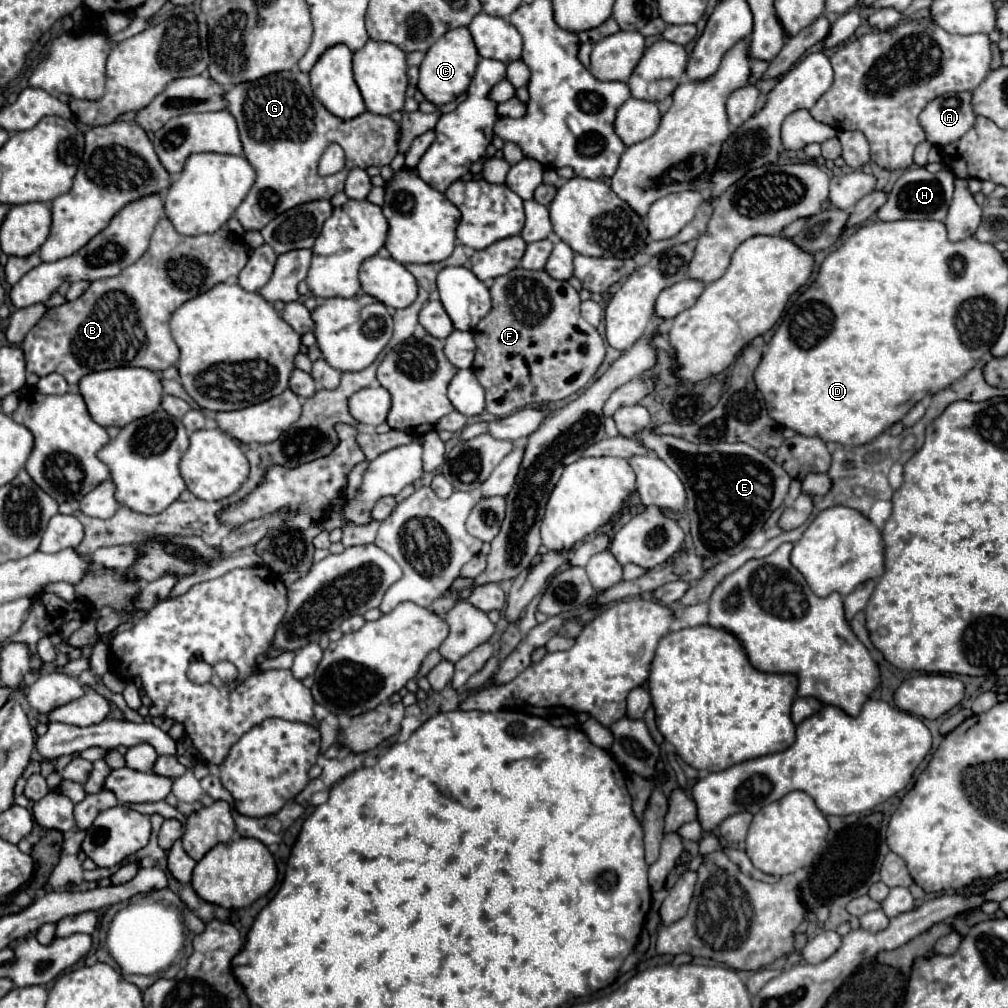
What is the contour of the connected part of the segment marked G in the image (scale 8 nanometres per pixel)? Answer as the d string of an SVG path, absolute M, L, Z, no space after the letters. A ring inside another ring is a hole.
M287 70L263 76L255 82L243 82L227 90L227 110L235 116L245 158L257 172L257 180L235 218L241 226L251 230L263 230L277 214L319 198L333 198L343 190L345 178L351 168L387 166L397 156L399 124L387 116L363 112L353 120L339 120L329 114L325 106L313 96L309 88L309 74L301 70ZM329 144L341 144L347 162L345 168L333 176L319 176L317 162Z

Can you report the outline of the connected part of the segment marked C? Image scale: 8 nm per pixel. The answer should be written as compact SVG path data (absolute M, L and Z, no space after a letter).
M459 28L459 30L449 30L443 38L439 38L439 42L435 42L435 46L431 46L431 50L427 52L425 60L419 66L419 90L423 92L423 96L433 102L435 106L447 104L447 102L455 102L469 86L475 68L479 62L479 52L473 44L471 32L467 28Z

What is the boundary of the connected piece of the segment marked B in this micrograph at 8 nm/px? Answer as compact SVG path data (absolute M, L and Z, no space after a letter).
M161 218L159 224L157 224L157 228L155 228L155 232L153 232L153 236L151 236L149 250L147 250L135 264L131 264L129 268L125 268L119 276L103 278L103 280L91 282L89 290L87 290L83 296L79 296L77 300L65 302L63 306L57 306L57 308L49 308L49 310L45 312L45 316L35 324L35 328L33 328L33 330L25 336L25 340L23 340L23 352L25 352L25 358L27 358L27 370L33 372L33 374L37 374L37 376L47 376L47 374L57 372L57 374L61 374L61 376L73 386L73 384L79 384L79 380L81 380L83 376L87 376L87 374L91 374L91 372L99 372L99 370L121 368L121 366L141 366L141 368L153 370L153 372L161 372L161 370L173 366L173 364L179 360L179 348L177 348L177 344L175 344L175 340L171 338L171 332L169 332L169 316L171 316L183 302L187 302L187 300L191 300L191 298L195 298L195 296L199 296L199 294L211 290L211 288L213 288L215 284L219 284L219 282L227 282L231 276L237 276L237 274L243 270L243 266L247 264L247 258L249 258L249 256L247 256L243 244L241 244L227 228L221 228L221 230L217 230L215 234L181 236L179 232L175 232L171 220Z

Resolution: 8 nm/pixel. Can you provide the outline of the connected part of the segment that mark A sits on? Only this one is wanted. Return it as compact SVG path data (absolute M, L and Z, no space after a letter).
M951 92L933 98L919 114L919 126L933 146L947 146L959 140L973 122L971 92Z

